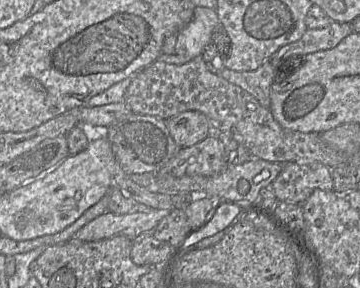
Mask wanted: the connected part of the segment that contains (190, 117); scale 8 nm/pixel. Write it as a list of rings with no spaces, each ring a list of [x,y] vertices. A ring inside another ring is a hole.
[[[184,111],[165,120],[171,137],[179,147],[190,147],[209,134],[209,120],[199,111]]]

